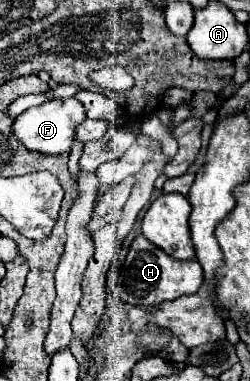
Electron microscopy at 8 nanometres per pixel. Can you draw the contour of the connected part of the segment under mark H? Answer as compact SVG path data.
M138 235L130 245L130 251L126 255L126 263L120 273L120 281L116 281L114 291L128 305L156 307L164 301L174 301L182 295L196 293L200 289L202 281L204 281L202 267L196 259L176 261L176 259L168 257L164 251L160 251L156 245L152 245L144 235Z

